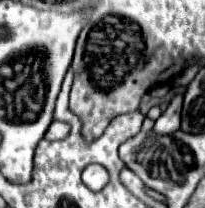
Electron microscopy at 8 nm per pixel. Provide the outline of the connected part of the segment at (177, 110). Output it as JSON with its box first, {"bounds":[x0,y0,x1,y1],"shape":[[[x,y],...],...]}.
{"bounds":[153,96,183,134],"shape":[[[175,96],[171,100],[171,104],[167,106],[167,110],[155,120],[153,132],[155,134],[173,134],[179,130],[179,122],[181,122],[181,104],[183,104],[183,96]]]}

